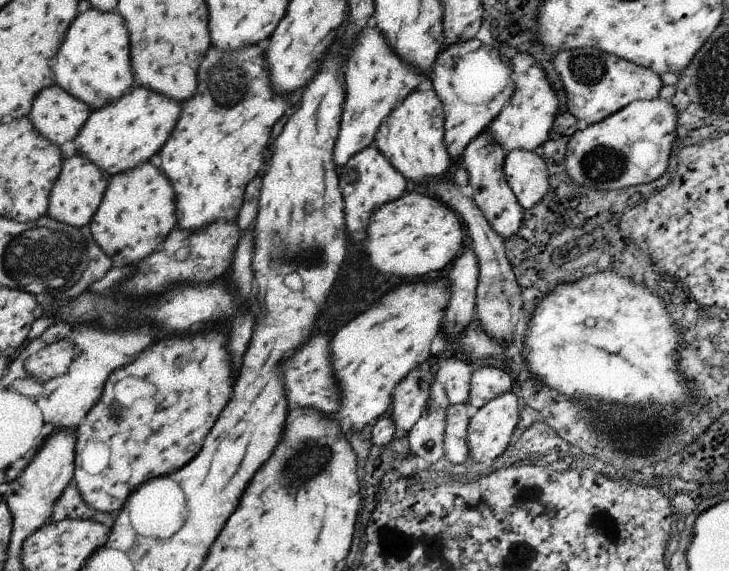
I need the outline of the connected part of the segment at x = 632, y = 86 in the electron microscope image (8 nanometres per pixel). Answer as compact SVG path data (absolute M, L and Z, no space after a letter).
M577 48L565 52L559 50L553 58L553 66L567 92L567 110L587 126L599 124L601 120L609 118L615 112L621 112L633 102L647 102L651 98L657 98L659 88L663 86L661 78L653 74L651 68L637 66L619 56L601 52L599 48Z

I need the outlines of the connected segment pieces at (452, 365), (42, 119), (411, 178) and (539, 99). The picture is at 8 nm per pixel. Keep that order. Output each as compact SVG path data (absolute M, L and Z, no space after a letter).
M437 356L433 362L435 380L439 380L445 388L449 406L465 406L469 402L469 382L471 382L471 366L461 362L459 356Z
M61 86L45 88L35 96L37 104L33 104L31 124L43 136L49 136L53 144L65 144L67 140L75 140L91 116L91 106L83 100L75 98Z
M421 86L411 92L383 120L373 146L405 176L407 182L423 186L431 176L443 176L449 170L451 156L445 148L445 110L437 92L431 86Z
M517 52L515 56L511 56L509 66L513 68L513 72L511 72L511 94L513 96L503 104L503 110L489 124L489 128L485 132L489 132L495 138L495 142L499 142L505 148L505 154L513 152L513 150L533 152L545 144L549 130L555 122L555 116L559 112L555 88L551 82L547 82L537 60L533 60L525 52Z

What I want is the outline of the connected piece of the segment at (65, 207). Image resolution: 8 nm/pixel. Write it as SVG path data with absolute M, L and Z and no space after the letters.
M77 154L71 158L65 158L63 172L57 178L51 198L49 198L47 216L51 216L57 222L63 222L67 226L73 226L73 228L81 228L81 226L89 224L93 220L93 216L97 214L97 208L101 206L109 180L111 178L105 172L101 172L101 168L97 164L93 164L89 158L77 156Z

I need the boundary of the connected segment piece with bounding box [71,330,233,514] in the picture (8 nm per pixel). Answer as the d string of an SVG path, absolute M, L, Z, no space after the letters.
M219 330L193 336L167 336L163 340L157 340L157 344L153 344L149 352L141 356L141 360L135 360L133 364L129 364L129 368L121 368L121 372L113 372L113 376L109 376L101 404L97 404L93 412L89 412L89 420L85 420L85 424L81 424L75 434L77 458L71 482L79 488L81 498L89 508L103 514L119 512L139 484L149 478L179 470L199 452L205 432L209 432L231 394L233 370L231 362L227 360L229 352L225 348L227 334Z

